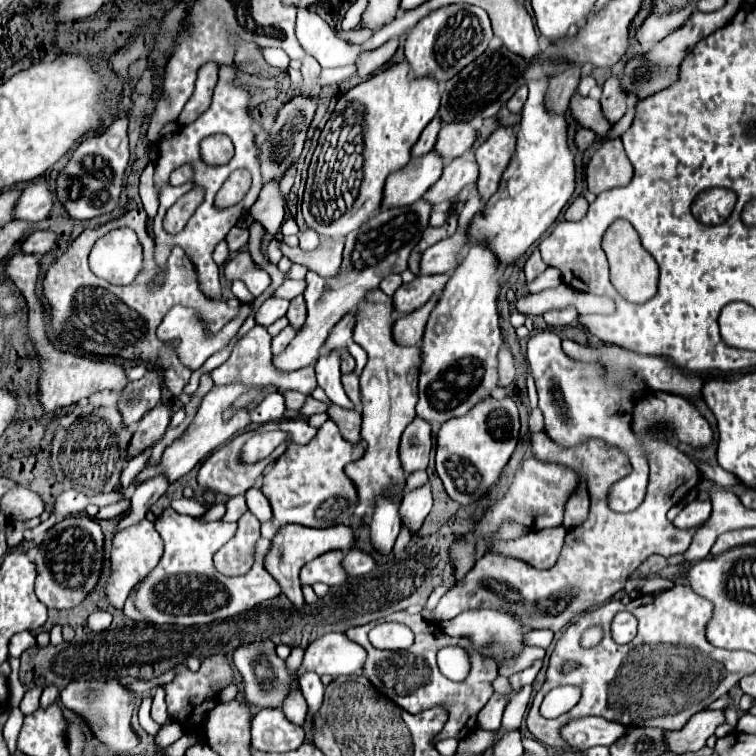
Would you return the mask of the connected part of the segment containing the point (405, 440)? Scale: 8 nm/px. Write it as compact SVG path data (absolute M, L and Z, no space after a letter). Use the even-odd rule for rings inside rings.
M415 417L407 431L401 437L401 447L399 447L399 455L401 455L401 465L407 473L413 473L417 469L425 469L429 463L429 453L431 453L431 445L433 445L433 437L431 437L431 425L421 419Z

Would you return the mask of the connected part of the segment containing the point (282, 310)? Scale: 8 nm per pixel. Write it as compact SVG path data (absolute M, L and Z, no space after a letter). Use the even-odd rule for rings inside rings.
M269 297L269 299L261 305L261 309L257 311L255 321L257 321L259 325L267 327L267 325L275 323L279 317L283 317L283 315L287 313L287 307L289 307L289 301L285 301L283 297Z

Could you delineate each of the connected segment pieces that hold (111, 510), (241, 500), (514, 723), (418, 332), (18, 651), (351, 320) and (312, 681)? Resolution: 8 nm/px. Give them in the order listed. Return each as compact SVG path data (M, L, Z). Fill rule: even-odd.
M123 499L123 501L120 501L119 503L113 503L106 505L104 507L101 507L96 514L95 518L98 520L103 519L112 519L114 517L117 517L121 515L122 513L127 512L130 509L130 499Z
M239 495L239 497L233 497L227 501L227 513L223 517L223 521L239 521L239 517L247 511L247 503L245 503L245 497Z
M527 685L525 689L521 689L519 693L515 693L511 697L511 701L507 703L507 709L505 709L505 721L501 723L503 727L497 731L497 739L495 743L501 741L501 737L507 733L507 731L513 731L513 729L519 729L521 725L521 719L523 719L523 713L527 709L527 703L529 703L529 697L531 697L531 685Z
M433 295L433 299L429 299L429 303L425 303L425 307L419 307L413 313L401 315L397 319L397 323L393 325L393 335L397 339L397 343L405 343L405 345L419 345L425 333L425 325L427 319L431 315L431 311L435 309L439 297Z
M22 631L13 635L9 642L9 656L20 658L21 654L36 644L36 638L30 631Z
M351 311L349 315L345 315L345 319L341 319L341 323L337 323L337 327L333 327L333 331L329 333L329 343L325 343L325 351L347 345L347 341L353 335L353 327L357 323L357 315L359 315L357 311Z
M305 673L301 679L299 679L299 685L301 685L301 693L307 701L307 707L309 707L309 717L313 719L321 705L323 705L323 693L325 693L325 685L321 683L321 679L313 673Z

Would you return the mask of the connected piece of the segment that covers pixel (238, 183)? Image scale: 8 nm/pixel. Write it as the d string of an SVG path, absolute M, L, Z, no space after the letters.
M235 171L235 175L229 177L217 193L217 207L231 207L233 203L239 203L245 197L249 183L251 175L247 171Z

